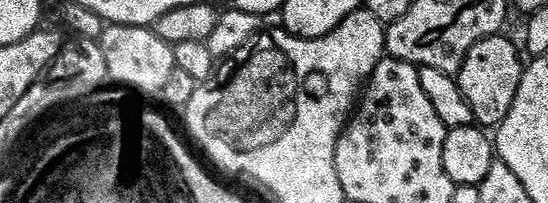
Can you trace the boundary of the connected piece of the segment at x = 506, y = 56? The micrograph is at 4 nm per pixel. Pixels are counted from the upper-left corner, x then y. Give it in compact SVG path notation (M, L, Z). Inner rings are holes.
M501 33L478 41L478 45L466 53L466 61L458 73L462 97L466 97L466 102L470 104L473 120L484 129L495 129L502 121L506 121L524 76L526 63L525 60L520 60L521 48L516 48L506 36Z

